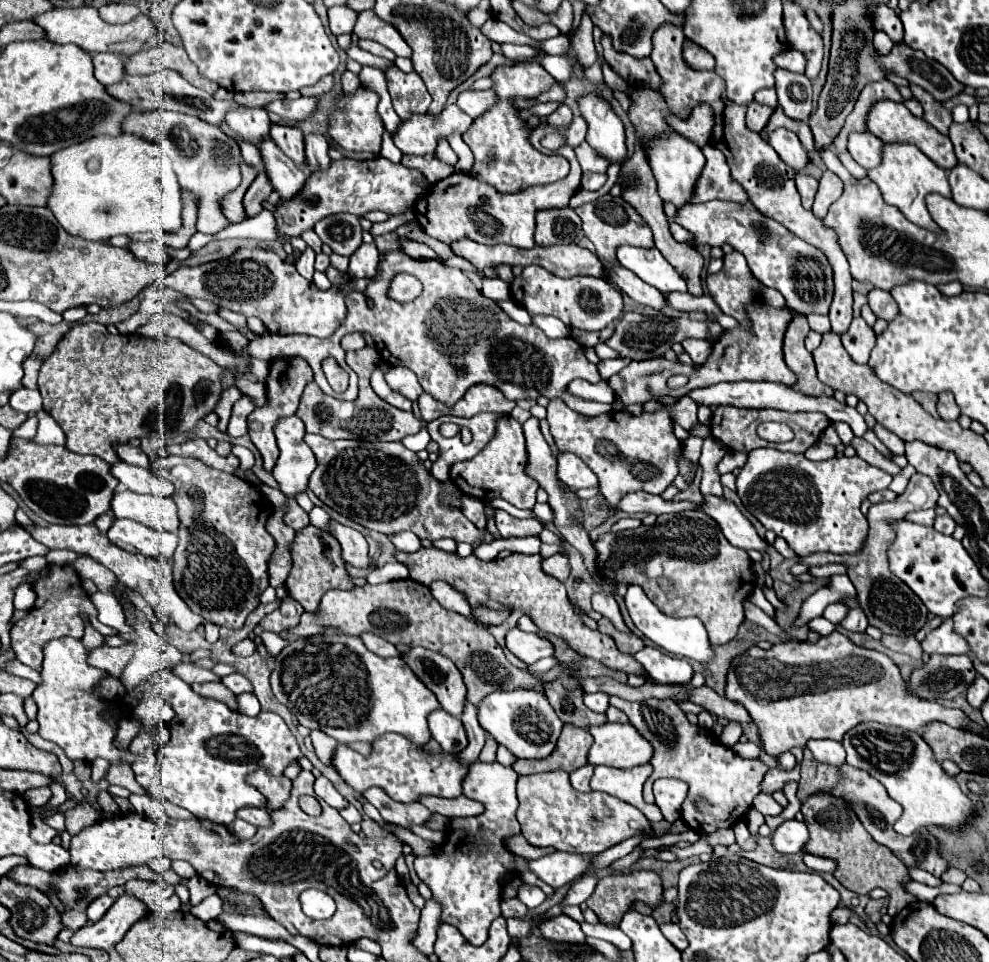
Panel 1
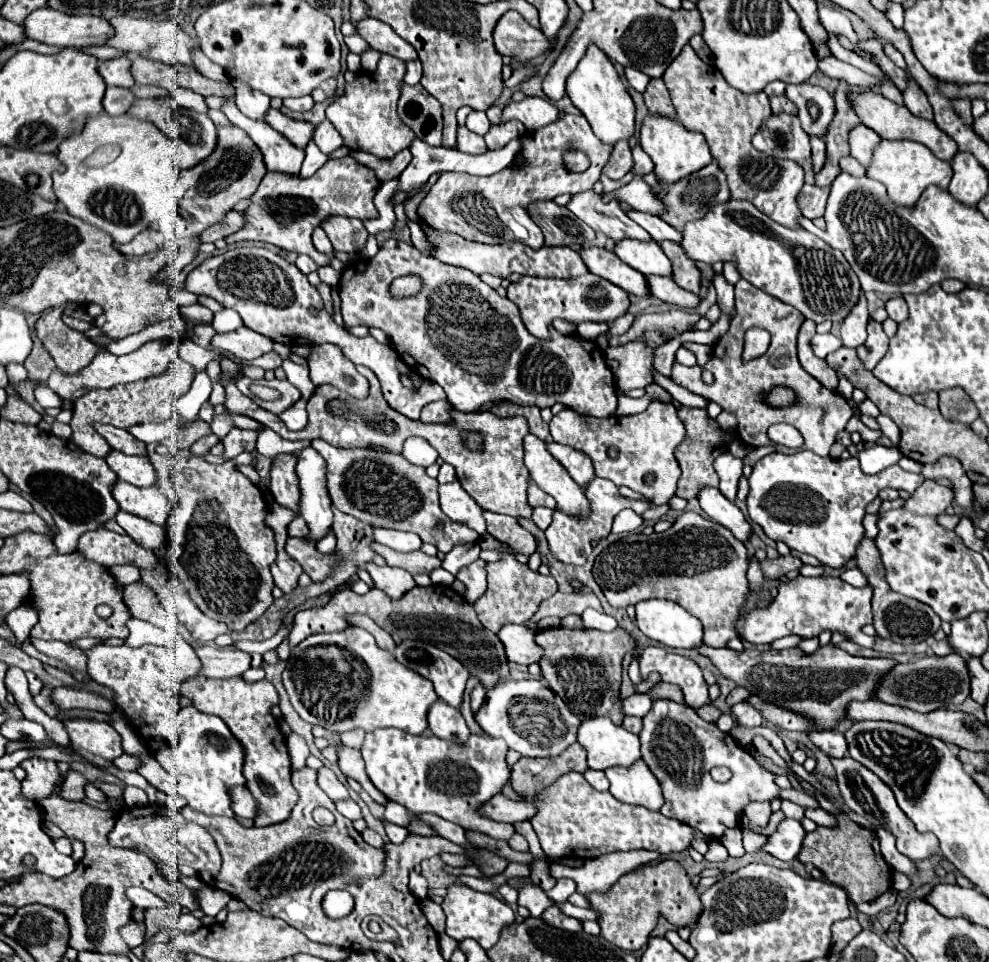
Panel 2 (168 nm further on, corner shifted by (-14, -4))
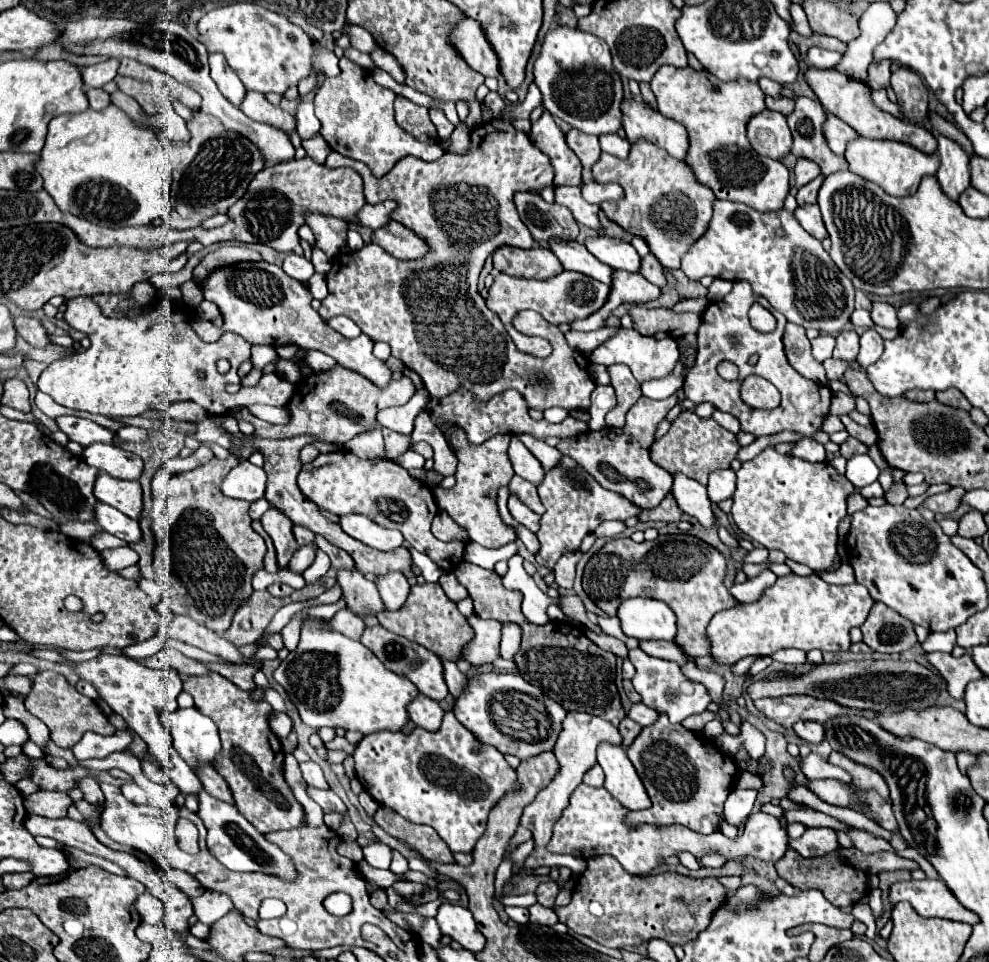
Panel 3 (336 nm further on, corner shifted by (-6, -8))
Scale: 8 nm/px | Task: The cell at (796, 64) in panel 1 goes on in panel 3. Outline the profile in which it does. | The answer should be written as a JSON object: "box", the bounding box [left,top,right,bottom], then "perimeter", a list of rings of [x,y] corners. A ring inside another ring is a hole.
{"box":[868,87,902,117],"perimeter":[[[868,87],[868,93],[870,93],[870,97],[872,97],[872,101],[874,101],[876,107],[880,107],[882,111],[892,113],[894,117],[902,117],[898,105],[892,103],[892,101],[886,97],[886,89],[872,89],[872,87]]]}

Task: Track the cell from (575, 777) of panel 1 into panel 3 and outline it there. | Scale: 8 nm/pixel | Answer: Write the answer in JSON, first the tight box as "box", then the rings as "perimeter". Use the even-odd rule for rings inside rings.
{"box":[584,765,604,787],"perimeter":[[[594,765],[586,775],[584,775],[584,783],[590,787],[602,787],[604,783],[604,773],[600,769],[600,765]]]}

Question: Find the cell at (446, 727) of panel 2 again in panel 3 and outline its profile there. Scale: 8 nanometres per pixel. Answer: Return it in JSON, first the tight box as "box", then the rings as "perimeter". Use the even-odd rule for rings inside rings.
{"box":[408,695,444,731],"perimeter":[[[418,695],[416,701],[412,701],[408,705],[408,715],[418,727],[422,727],[426,731],[438,731],[442,719],[444,719],[444,709],[430,697]]]}

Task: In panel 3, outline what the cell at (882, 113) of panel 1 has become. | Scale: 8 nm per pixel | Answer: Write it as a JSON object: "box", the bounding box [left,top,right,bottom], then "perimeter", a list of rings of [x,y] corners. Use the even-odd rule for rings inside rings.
{"box":[806,67,938,153],"perimeter":[[[808,67],[806,71],[806,79],[810,83],[810,87],[814,89],[814,93],[818,95],[818,101],[824,105],[824,109],[836,117],[840,117],[844,123],[848,123],[858,135],[864,135],[868,139],[890,139],[890,141],[900,141],[900,143],[908,143],[924,153],[936,153],[938,149],[938,141],[936,137],[926,129],[920,127],[916,123],[898,119],[882,109],[878,109],[870,97],[868,97],[868,89],[864,83],[856,81],[856,79],[846,79],[846,75],[834,71],[834,69],[814,69]]]}

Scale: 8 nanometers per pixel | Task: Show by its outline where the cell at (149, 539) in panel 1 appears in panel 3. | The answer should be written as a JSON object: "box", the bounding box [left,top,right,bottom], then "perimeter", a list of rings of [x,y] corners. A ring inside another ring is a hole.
{"box":[96,503,142,543],"perimeter":[[[104,503],[96,505],[96,521],[98,525],[108,531],[110,535],[116,535],[118,539],[126,541],[126,543],[138,543],[142,539],[142,531],[138,521],[126,517],[124,513],[120,513],[114,507],[108,507]]]}

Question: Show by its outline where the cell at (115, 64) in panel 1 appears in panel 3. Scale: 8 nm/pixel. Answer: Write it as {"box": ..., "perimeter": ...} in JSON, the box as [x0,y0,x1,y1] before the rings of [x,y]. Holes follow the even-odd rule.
{"box":[82,59,118,87],"perimeter":[[[106,59],[102,63],[90,65],[82,69],[82,79],[86,87],[104,87],[106,83],[114,81],[116,73],[118,73],[118,59]]]}

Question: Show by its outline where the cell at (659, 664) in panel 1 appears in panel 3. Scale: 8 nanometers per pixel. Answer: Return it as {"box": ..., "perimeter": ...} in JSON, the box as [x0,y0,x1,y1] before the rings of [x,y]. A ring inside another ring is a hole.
{"box":[628,647,712,723],"perimeter":[[[640,647],[632,649],[628,659],[636,667],[636,675],[634,675],[632,683],[634,683],[634,689],[642,697],[642,703],[652,707],[652,709],[656,709],[656,711],[660,711],[660,713],[664,711],[672,723],[680,723],[680,721],[684,721],[690,715],[702,713],[706,709],[706,705],[712,701],[708,697],[708,693],[706,693],[706,687],[696,683],[696,681],[690,681],[680,671],[680,667],[676,663],[664,661],[664,659],[658,659],[658,657],[650,657]]]}

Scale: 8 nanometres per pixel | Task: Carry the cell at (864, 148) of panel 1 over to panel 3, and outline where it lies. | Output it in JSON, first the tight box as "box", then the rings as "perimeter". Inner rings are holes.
{"box":[824,113,858,157],"perimeter":[[[828,113],[826,125],[824,125],[824,135],[826,135],[826,141],[828,141],[830,149],[840,157],[844,157],[846,145],[858,137],[858,133],[850,125],[846,125],[842,119],[838,119],[830,113]]]}

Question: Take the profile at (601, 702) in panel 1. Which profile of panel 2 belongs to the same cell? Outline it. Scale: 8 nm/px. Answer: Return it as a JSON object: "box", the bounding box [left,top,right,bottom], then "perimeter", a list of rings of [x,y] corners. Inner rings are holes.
{"box":[622,695,652,717],"perimeter":[[[632,695],[628,699],[622,701],[624,713],[626,715],[634,715],[634,717],[644,717],[650,709],[652,709],[652,699],[648,695]]]}

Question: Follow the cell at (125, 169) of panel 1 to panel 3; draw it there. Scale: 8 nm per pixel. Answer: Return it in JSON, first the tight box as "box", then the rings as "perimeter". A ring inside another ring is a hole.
{"box":[36,105,172,229],"perimeter":[[[110,105],[102,111],[88,109],[84,113],[54,117],[48,123],[44,155],[40,153],[40,161],[36,163],[36,171],[44,179],[44,189],[52,195],[52,199],[62,211],[110,229],[148,225],[150,221],[158,218],[165,222],[172,209],[168,203],[170,169],[170,141],[154,129],[136,125],[126,113],[116,109],[116,105]]]}

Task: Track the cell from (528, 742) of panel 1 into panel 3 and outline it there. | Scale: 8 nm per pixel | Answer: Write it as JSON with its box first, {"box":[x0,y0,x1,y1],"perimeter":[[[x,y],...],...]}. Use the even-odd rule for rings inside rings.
{"box":[454,673,566,761],"perimeter":[[[484,673],[468,681],[468,693],[456,701],[454,715],[480,741],[524,761],[554,749],[566,711],[516,673]]]}

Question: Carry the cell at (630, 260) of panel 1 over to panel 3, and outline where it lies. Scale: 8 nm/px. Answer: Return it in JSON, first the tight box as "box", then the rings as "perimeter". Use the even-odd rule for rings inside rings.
{"box":[586,235,640,271],"perimeter":[[[596,235],[586,241],[588,251],[594,253],[594,257],[612,269],[622,269],[622,271],[640,271],[640,255],[636,249],[616,237],[606,237],[606,235]]]}

